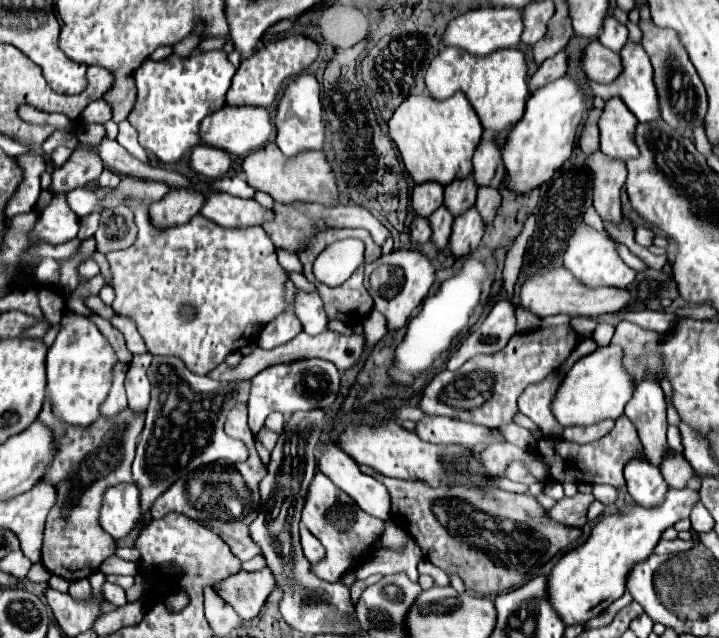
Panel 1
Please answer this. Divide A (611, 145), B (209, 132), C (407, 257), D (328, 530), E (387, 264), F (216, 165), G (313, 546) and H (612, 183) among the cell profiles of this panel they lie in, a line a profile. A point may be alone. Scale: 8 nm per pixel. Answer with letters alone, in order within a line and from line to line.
A
B
C E
D
F
G
H

